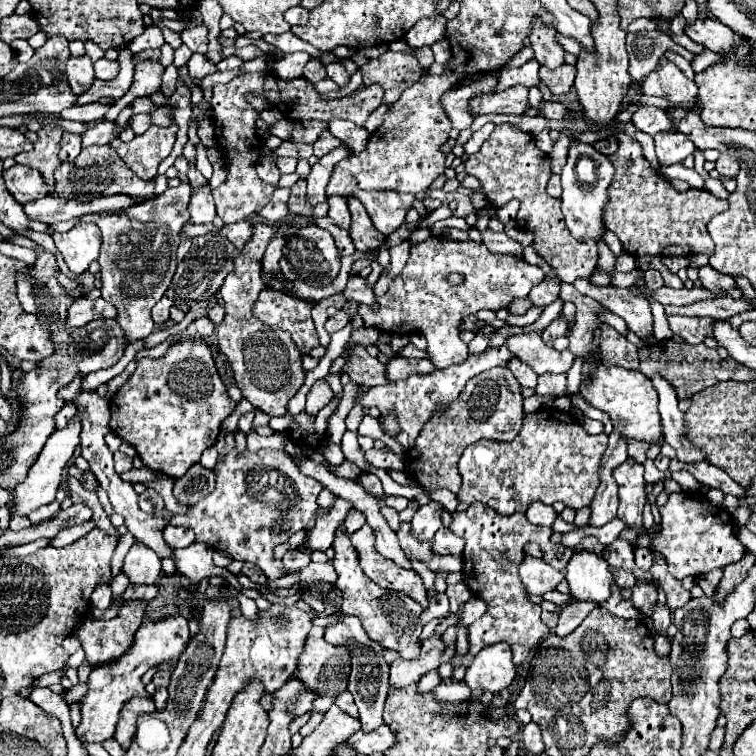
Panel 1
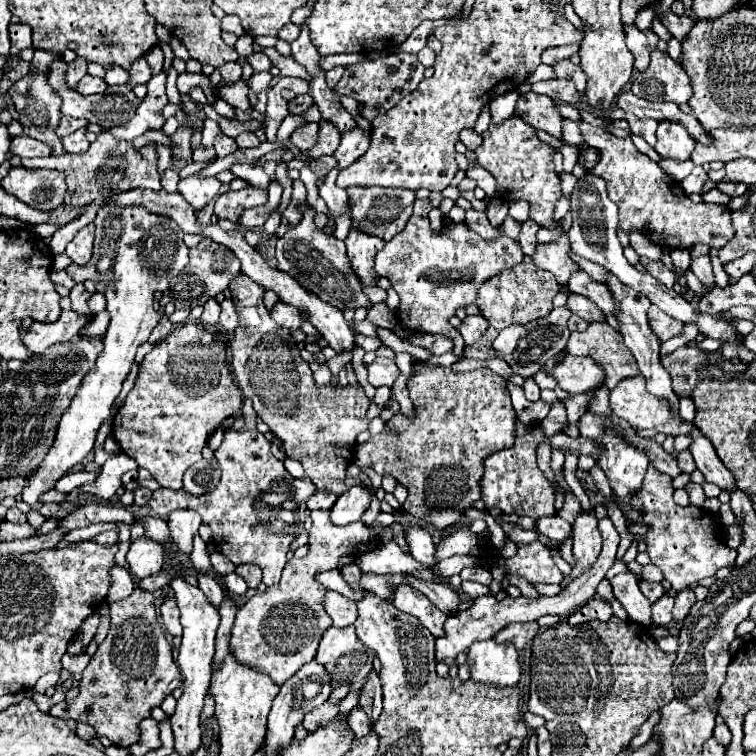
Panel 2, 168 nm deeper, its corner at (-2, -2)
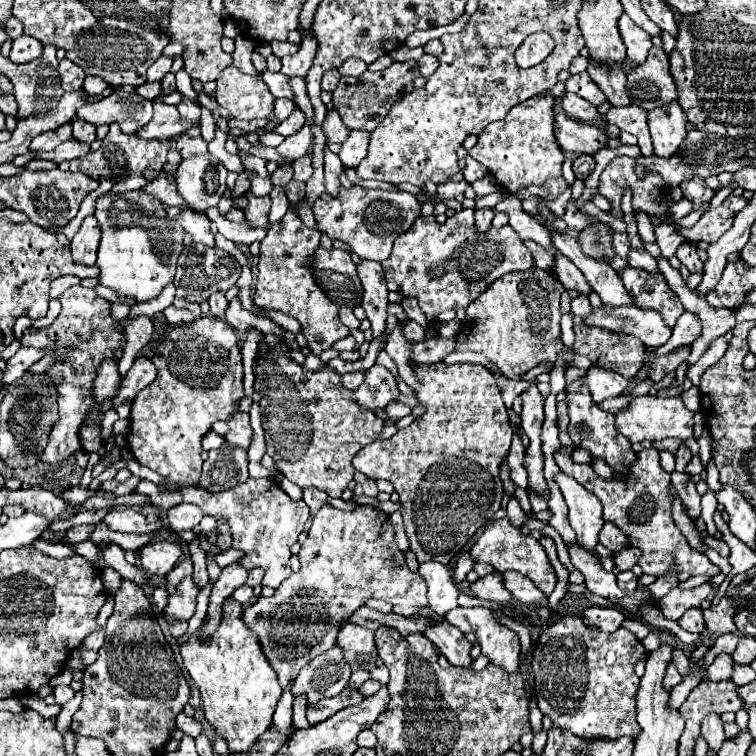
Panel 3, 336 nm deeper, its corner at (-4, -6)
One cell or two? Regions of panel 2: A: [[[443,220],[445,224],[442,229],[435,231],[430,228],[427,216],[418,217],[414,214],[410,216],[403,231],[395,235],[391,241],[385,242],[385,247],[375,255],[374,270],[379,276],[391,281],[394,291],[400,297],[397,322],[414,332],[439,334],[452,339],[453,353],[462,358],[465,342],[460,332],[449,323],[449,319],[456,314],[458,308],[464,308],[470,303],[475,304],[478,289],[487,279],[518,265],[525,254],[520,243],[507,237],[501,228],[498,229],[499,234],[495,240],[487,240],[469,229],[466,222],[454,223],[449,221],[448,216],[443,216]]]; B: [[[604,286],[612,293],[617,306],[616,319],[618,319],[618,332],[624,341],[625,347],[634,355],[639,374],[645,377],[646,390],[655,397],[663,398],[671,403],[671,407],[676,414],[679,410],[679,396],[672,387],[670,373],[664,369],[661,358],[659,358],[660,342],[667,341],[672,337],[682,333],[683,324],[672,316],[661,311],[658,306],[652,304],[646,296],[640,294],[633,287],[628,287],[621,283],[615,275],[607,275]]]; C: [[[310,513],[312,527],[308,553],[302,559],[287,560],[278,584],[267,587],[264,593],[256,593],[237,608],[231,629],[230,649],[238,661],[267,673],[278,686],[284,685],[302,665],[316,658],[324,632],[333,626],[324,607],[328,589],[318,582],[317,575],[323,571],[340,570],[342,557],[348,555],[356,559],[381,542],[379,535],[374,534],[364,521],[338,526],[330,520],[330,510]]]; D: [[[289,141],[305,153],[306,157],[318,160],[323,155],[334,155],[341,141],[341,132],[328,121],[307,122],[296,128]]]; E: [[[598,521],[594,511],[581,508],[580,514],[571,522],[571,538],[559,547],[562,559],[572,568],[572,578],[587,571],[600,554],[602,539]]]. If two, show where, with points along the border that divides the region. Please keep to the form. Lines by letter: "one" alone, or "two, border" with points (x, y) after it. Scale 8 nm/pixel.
A: one
B: two, border (653, 304), (647, 309), (646, 317), (651, 332), (660, 341)
C: one
D: two, border (318, 123), (315, 142), (308, 150), (303, 152)
E: two, border (571, 537), (572, 555), (575, 559), (573, 568)

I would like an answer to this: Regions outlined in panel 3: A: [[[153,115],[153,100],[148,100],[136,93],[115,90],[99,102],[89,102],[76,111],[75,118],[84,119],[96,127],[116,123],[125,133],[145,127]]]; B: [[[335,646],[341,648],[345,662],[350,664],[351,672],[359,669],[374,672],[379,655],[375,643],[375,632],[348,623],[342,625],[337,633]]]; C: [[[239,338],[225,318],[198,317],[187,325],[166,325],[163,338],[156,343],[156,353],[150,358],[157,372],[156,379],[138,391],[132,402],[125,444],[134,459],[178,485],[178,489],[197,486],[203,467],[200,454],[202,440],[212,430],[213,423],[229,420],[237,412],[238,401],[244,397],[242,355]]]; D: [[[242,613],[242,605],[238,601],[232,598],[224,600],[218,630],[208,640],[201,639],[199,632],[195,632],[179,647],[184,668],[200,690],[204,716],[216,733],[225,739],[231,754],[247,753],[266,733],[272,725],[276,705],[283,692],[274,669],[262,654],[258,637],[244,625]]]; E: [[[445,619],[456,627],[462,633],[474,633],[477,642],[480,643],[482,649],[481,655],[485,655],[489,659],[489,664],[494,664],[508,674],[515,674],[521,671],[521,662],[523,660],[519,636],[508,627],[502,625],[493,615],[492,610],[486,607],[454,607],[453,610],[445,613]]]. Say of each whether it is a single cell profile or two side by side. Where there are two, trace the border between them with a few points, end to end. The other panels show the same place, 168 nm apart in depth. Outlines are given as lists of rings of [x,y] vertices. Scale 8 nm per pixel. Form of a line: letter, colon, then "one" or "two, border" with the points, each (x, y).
A: one
B: one
C: one
D: one
E: one

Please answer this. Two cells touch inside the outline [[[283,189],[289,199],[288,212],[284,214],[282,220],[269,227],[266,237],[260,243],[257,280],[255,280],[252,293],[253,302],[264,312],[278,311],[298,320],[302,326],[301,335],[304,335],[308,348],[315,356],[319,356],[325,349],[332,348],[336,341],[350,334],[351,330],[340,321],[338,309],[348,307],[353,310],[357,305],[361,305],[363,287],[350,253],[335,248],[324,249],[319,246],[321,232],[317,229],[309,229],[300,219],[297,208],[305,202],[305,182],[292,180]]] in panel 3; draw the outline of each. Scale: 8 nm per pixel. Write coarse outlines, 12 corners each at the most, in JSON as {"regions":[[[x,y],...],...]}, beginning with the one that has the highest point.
{"regions":[[[288,212],[260,243],[253,302],[298,320],[319,356],[351,330],[316,285],[321,232]],[[315,248],[311,272],[338,308],[361,305],[363,287],[348,251]]]}

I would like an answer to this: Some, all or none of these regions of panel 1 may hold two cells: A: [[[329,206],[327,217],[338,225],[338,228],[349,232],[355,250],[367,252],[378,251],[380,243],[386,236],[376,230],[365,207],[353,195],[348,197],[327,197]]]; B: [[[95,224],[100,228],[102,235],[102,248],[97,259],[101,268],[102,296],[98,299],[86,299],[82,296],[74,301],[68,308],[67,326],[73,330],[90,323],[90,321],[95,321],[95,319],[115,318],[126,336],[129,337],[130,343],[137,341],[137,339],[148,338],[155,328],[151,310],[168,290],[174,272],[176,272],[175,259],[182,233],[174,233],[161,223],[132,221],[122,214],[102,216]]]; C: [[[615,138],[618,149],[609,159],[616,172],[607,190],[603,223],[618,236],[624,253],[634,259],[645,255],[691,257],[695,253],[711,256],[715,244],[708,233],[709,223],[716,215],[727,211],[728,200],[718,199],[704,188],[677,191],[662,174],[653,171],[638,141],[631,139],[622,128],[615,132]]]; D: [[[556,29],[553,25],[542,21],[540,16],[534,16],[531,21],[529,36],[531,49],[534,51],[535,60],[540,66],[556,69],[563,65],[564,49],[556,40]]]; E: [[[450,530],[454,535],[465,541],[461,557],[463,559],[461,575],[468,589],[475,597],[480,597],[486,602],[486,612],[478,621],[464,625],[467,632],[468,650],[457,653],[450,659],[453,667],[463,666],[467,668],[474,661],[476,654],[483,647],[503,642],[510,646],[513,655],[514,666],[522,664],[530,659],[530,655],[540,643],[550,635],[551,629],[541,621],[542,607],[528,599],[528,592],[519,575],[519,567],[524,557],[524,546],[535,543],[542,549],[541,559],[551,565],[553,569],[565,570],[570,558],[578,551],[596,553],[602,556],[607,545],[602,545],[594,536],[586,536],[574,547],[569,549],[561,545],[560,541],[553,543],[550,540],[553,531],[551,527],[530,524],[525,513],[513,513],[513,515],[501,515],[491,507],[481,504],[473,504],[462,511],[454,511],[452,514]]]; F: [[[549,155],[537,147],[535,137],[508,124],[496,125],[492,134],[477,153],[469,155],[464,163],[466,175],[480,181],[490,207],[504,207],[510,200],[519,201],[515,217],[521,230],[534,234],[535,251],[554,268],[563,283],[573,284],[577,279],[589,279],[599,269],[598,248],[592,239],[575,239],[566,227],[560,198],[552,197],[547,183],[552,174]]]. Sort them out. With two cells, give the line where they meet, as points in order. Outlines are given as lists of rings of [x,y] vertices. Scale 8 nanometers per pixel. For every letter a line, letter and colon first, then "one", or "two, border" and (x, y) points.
A: two, border (347, 197), (346, 204), (350, 215), (349, 232)
B: two, border (101, 297), (114, 305), (116, 310), (115, 317)
C: one
D: one
E: one
F: one

